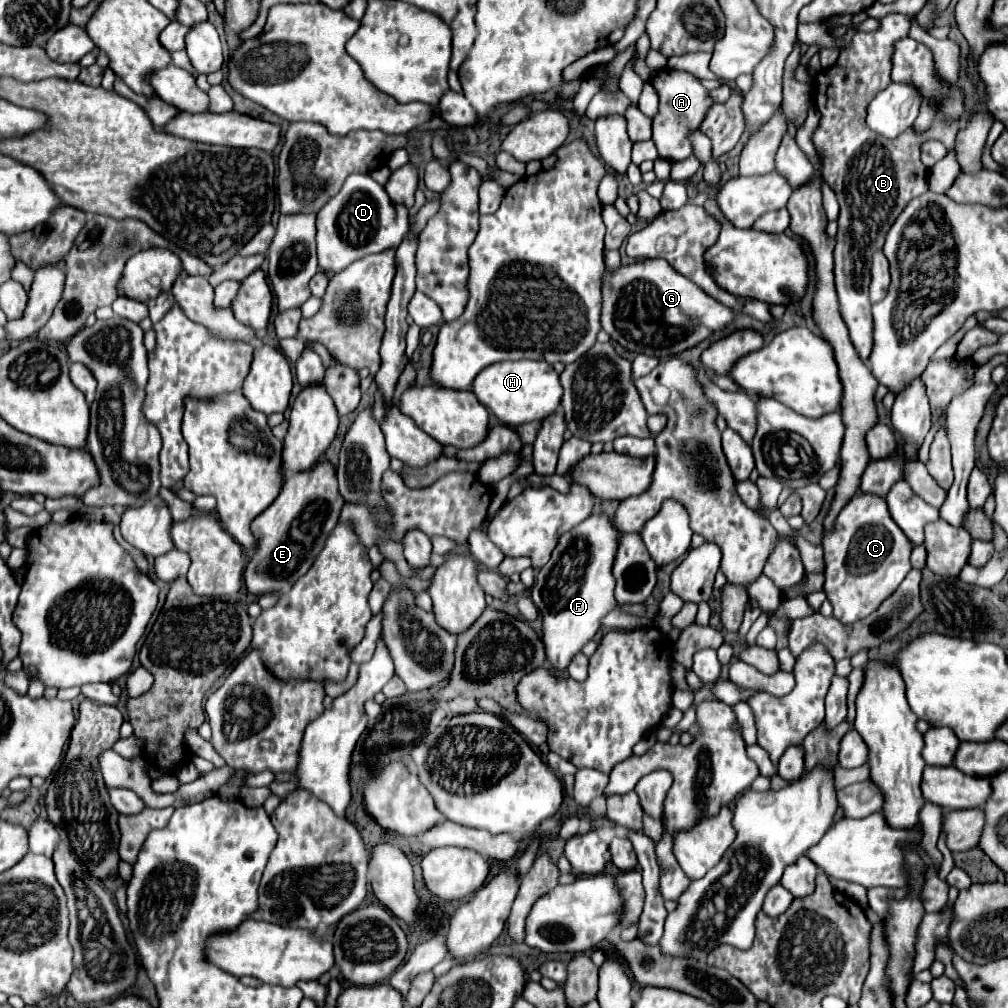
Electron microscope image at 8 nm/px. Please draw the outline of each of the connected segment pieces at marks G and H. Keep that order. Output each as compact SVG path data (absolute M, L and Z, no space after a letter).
M660 258L642 260L632 266L622 266L614 274L604 274L602 328L612 340L636 354L654 356L658 360L676 356L698 346L710 334L722 332L732 320L732 310L712 300L712 296L696 288L692 280L680 276Z
M508 360L484 368L476 376L472 392L476 394L480 404L484 404L496 414L498 420L502 420L508 426L520 426L524 422L532 422L552 414L560 406L562 386L554 368L550 364L544 364L544 360Z

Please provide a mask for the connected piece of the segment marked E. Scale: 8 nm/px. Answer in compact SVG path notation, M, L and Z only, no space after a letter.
M320 462L308 472L288 476L278 498L250 524L256 548L244 570L244 584L248 592L256 596L268 592L288 592L288 588L292 588L304 572L308 572L316 556L322 552L324 540L336 526L342 506L344 498L338 492L336 470L330 462Z

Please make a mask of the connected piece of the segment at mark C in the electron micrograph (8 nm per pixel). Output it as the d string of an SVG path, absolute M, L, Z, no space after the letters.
M858 492L840 510L832 524L832 532L822 540L826 562L824 592L834 608L834 618L852 624L872 614L910 572L912 542L900 532L888 516L886 500L880 496Z

